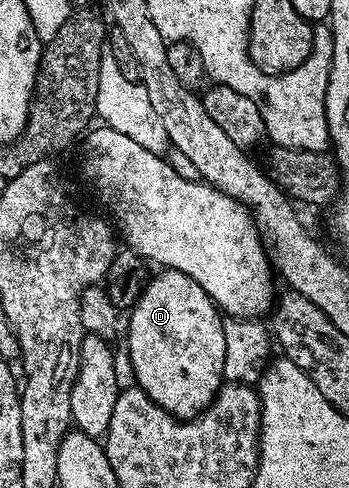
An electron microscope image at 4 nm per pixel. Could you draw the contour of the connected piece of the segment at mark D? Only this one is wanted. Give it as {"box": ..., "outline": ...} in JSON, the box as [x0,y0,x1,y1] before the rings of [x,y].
{"box":[125,270,225,420],"outline":[[[170,270],[160,271],[160,276],[152,275],[148,279],[147,285],[143,287],[143,292],[139,295],[139,300],[135,303],[134,308],[130,309],[128,318],[125,320],[125,336],[127,332],[127,356],[131,359],[131,372],[135,375],[134,383],[142,392],[149,394],[149,398],[153,398],[153,402],[157,402],[157,406],[161,406],[170,416],[175,416],[179,420],[194,420],[206,410],[215,400],[215,395],[219,393],[219,389],[223,387],[225,381],[223,377],[223,367],[225,366],[225,337],[223,331],[223,319],[215,303],[209,298],[209,294],[205,294],[205,290],[201,290],[201,286],[197,286],[197,282],[193,282],[193,278],[189,278],[180,272]]]}

